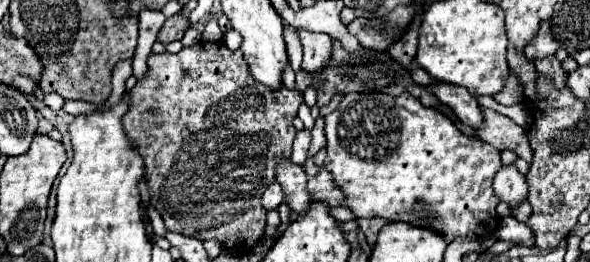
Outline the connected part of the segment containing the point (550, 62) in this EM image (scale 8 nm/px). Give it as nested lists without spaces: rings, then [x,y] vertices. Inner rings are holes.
[[[556,55],[554,57],[544,57],[542,61],[534,61],[534,65],[536,65],[536,71],[550,77],[554,81],[554,85],[558,85],[558,87],[566,85],[568,75],[566,75],[566,71],[562,71],[560,61],[556,59]]]

